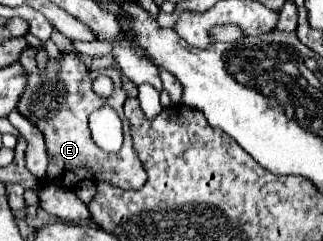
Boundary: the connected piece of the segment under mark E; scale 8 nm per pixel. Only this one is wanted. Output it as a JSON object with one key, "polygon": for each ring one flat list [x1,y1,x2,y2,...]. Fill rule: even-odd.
{"polygon":[[35,48,25,50,25,54,21,54,19,62,25,66,25,72,29,74,29,86,27,86,25,94,21,96,17,110,25,118,35,122,45,136,45,144,47,144,47,152,49,152,47,182,59,184,61,188,69,188,69,190,77,188,75,184,79,184,83,180,93,180,93,182,107,180,115,186,121,186,123,190,141,188,147,178,145,178,143,164,141,164,141,160,137,160,137,154,133,150,129,120,123,114,123,102,125,102,127,94,121,90,121,74,115,68,101,68,97,72,91,72,89,68,85,68,85,64,75,54,67,54,59,62,49,60,47,70,39,72,35,66],[99,74,105,74,113,80,113,94,109,98,101,98,93,92,93,80],[105,104,111,106,123,122,125,140,123,140,121,150,115,154,101,150,93,142,93,136,89,130,91,110,97,110]]}

